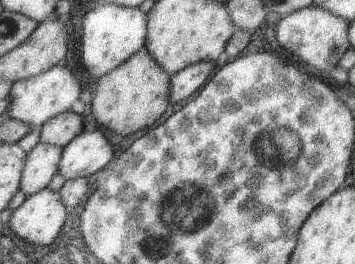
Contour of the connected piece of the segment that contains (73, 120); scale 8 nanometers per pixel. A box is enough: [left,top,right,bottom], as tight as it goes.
[40,110,85,148]

